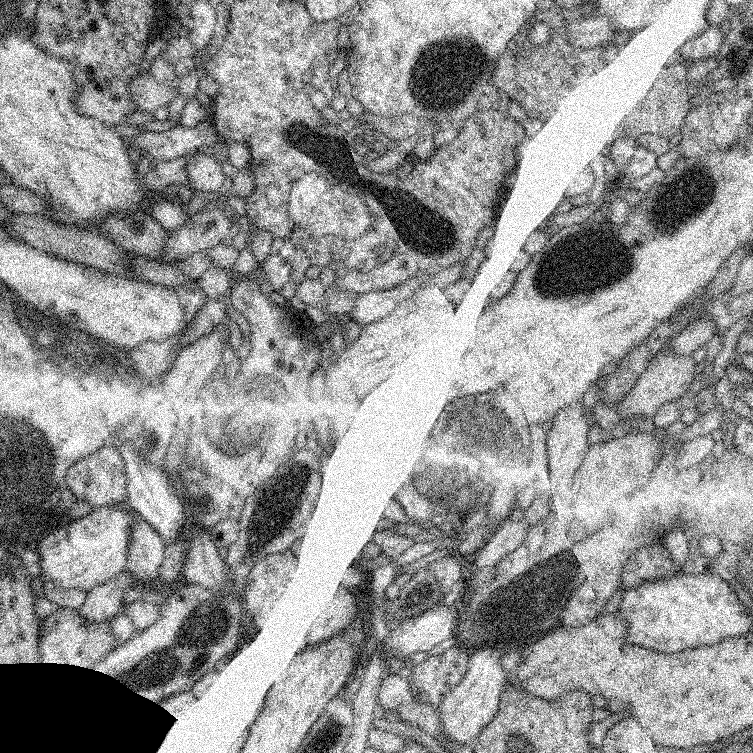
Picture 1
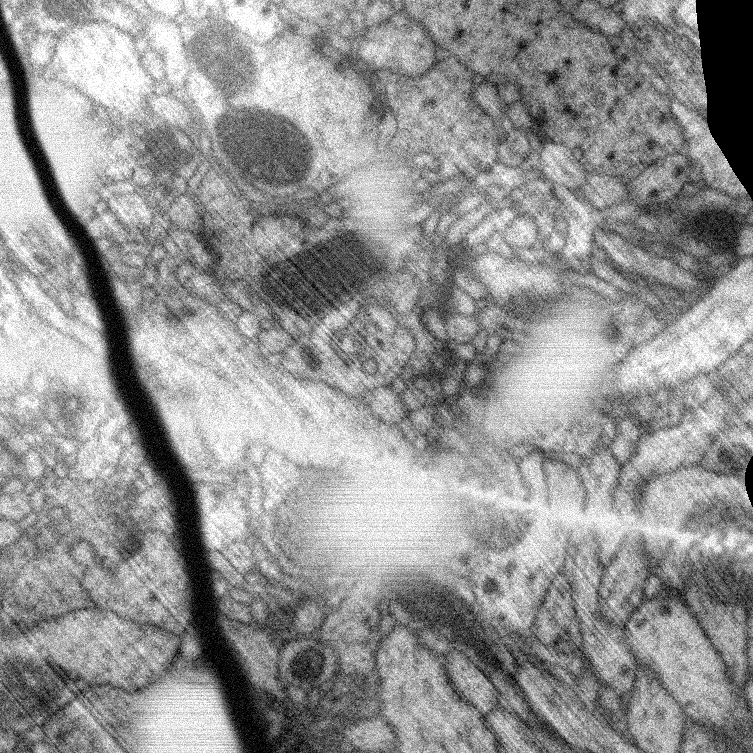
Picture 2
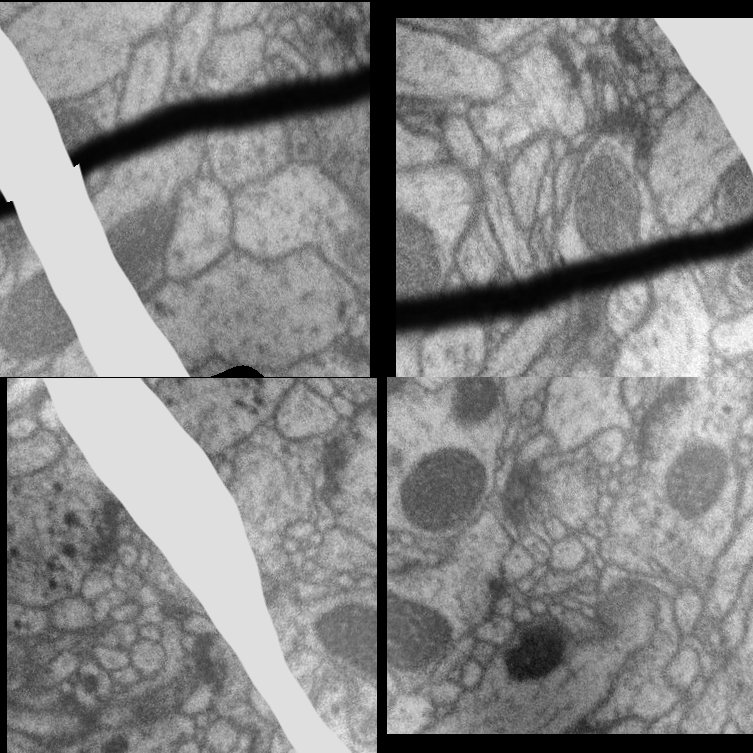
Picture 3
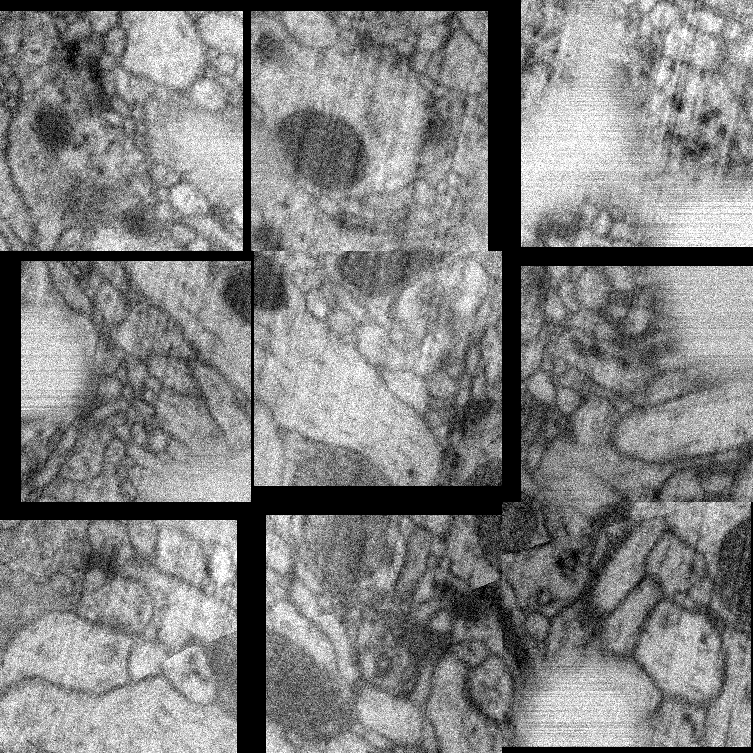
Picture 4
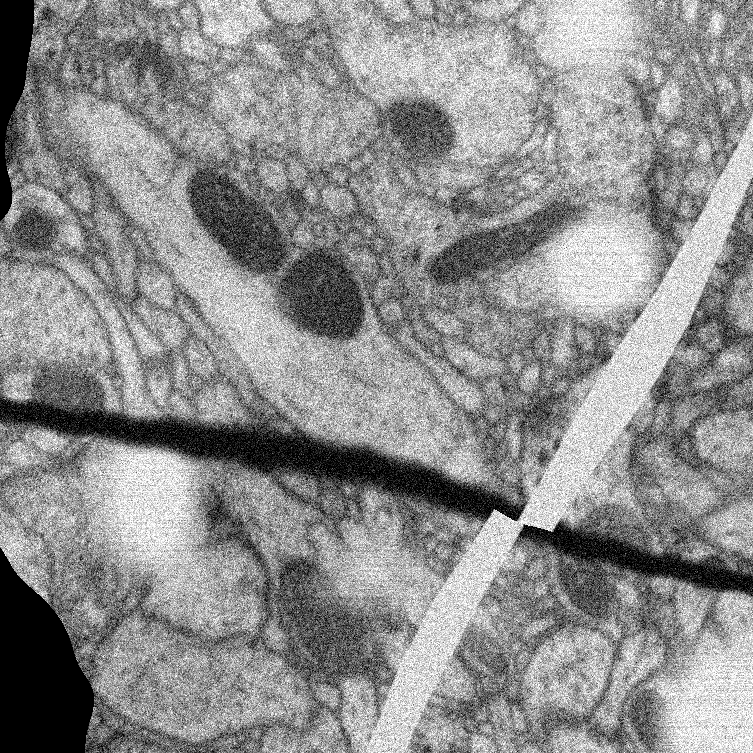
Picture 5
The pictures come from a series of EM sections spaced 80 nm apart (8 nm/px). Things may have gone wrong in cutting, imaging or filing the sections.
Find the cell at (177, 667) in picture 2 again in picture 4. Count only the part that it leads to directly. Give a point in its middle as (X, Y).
(184, 661)

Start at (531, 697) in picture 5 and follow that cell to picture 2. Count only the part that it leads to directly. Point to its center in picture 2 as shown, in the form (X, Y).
(475, 688)

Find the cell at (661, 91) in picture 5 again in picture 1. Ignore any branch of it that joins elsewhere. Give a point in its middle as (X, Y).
(198, 20)

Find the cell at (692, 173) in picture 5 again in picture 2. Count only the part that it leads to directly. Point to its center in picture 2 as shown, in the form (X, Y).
(603, 191)

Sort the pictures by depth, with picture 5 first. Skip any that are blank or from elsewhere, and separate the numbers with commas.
5, 1, 4, 3, 2

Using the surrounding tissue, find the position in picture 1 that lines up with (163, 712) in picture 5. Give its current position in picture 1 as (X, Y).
(719, 716)

